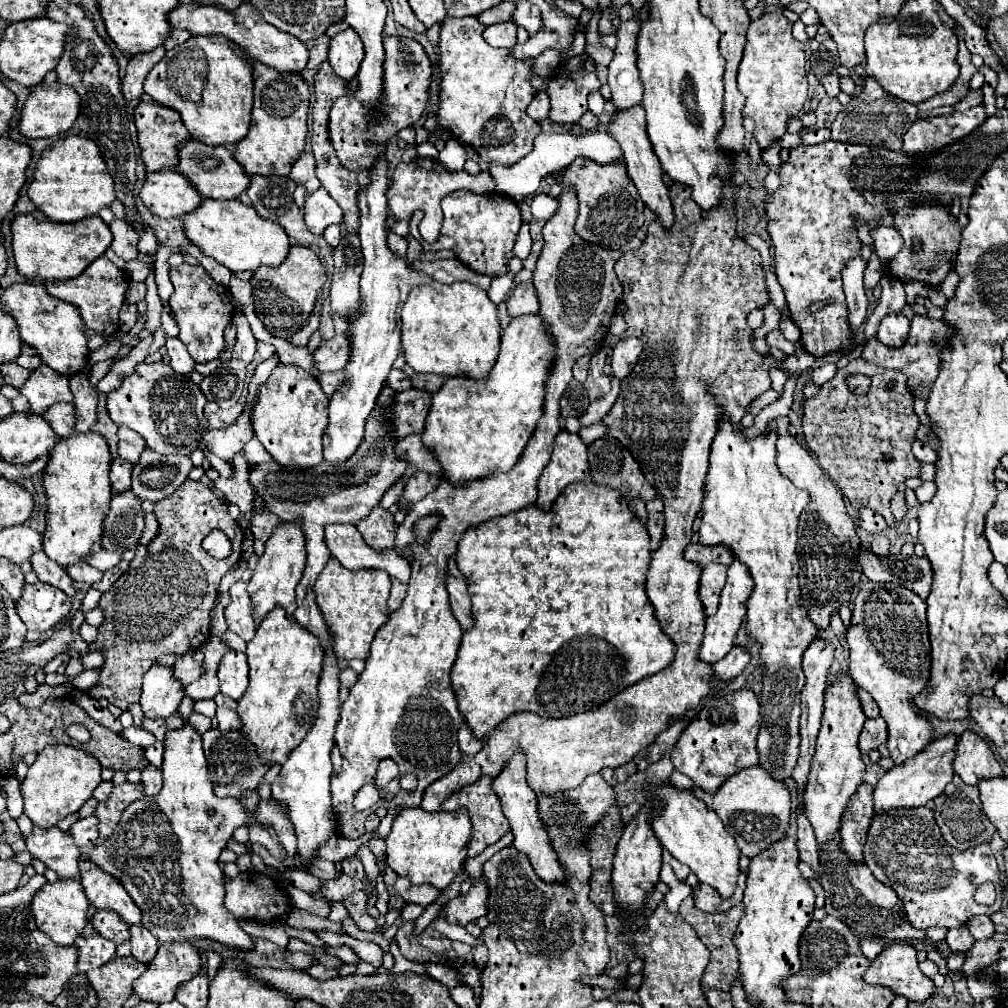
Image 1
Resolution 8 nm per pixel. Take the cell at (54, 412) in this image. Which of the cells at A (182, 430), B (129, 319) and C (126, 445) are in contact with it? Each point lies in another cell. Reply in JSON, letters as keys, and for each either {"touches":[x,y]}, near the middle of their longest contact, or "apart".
{"A":"apart","B":"apart","C":"apart"}

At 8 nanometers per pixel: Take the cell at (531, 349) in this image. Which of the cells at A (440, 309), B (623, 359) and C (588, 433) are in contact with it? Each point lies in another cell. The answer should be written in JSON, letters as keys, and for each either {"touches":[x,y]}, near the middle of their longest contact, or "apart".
{"A":{"touches":[488,373]},"B":"apart","C":"apart"}

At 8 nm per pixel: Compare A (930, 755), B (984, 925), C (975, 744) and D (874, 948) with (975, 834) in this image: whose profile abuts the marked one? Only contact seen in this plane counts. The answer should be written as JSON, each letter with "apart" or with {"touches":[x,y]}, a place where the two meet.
{"A":{"touches":[935,797]},"B":"apart","C":{"touches":[970,785]},"D":"apart"}

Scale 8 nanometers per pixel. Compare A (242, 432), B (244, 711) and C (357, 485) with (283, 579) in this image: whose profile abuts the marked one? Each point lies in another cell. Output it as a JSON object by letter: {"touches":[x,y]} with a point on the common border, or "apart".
{"A":"apart","B":{"touches":[275,608]},"C":{"touches":[305,562]}}

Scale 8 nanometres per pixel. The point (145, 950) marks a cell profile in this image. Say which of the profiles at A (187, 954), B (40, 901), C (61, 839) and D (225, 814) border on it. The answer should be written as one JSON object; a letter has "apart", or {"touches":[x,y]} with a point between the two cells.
{"A":{"touches":[154,955]},"B":"apart","C":"apart","D":{"touches":[151,933]}}

